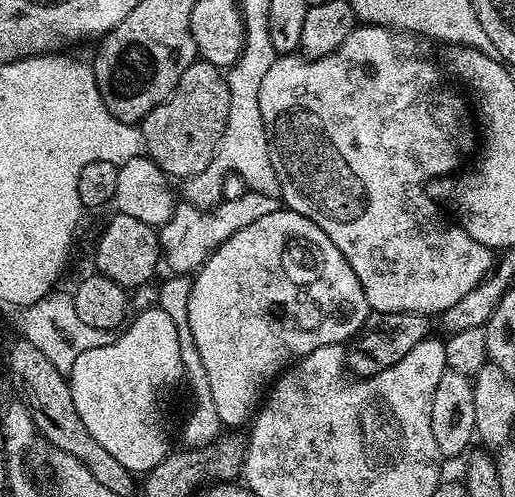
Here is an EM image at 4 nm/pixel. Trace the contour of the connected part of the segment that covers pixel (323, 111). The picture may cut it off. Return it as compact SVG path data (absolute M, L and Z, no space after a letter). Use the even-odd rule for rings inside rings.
M358 24L350 32L350 36L346 36L346 40L342 40L342 44L334 52L324 54L321 58L309 58L307 56L301 56L299 53L285 54L277 57L274 64L270 66L270 70L262 81L262 88L260 88L258 95L258 103L262 112L262 120L265 122L265 132L268 137L269 154L272 157L274 166L274 172L277 173L277 178L280 181L279 197L282 199L283 205L287 209L298 212L302 216L306 216L310 220L314 220L314 224L318 224L318 228L322 228L322 232L326 232L326 236L330 236L330 240L334 240L334 244L338 248L338 252L342 252L342 256L346 256L346 260L350 264L350 268L354 268L354 276L358 276L358 284L362 284L362 292L366 296L369 307L375 313L381 314L382 312L418 312L419 314L431 315L433 312L439 312L450 308L454 304L458 304L458 300L462 300L462 296L466 296L473 288L476 287L476 283L482 281L487 274L491 274L494 265L493 251L489 250L487 246L478 244L478 240L474 240L462 227L455 221L449 220L446 217L445 211L441 209L437 203L432 201L432 197L428 194L426 189L426 180L430 178L440 178L444 174L453 173L461 165L460 161L464 158L464 153L472 146L472 141L477 141L478 134L472 131L472 122L474 126L474 118L470 113L470 106L463 102L450 87L444 83L444 74L431 62L428 58L415 58L412 54L403 54L403 50L407 48L409 39L405 37L403 33L397 32L387 26L369 26L367 24Z

